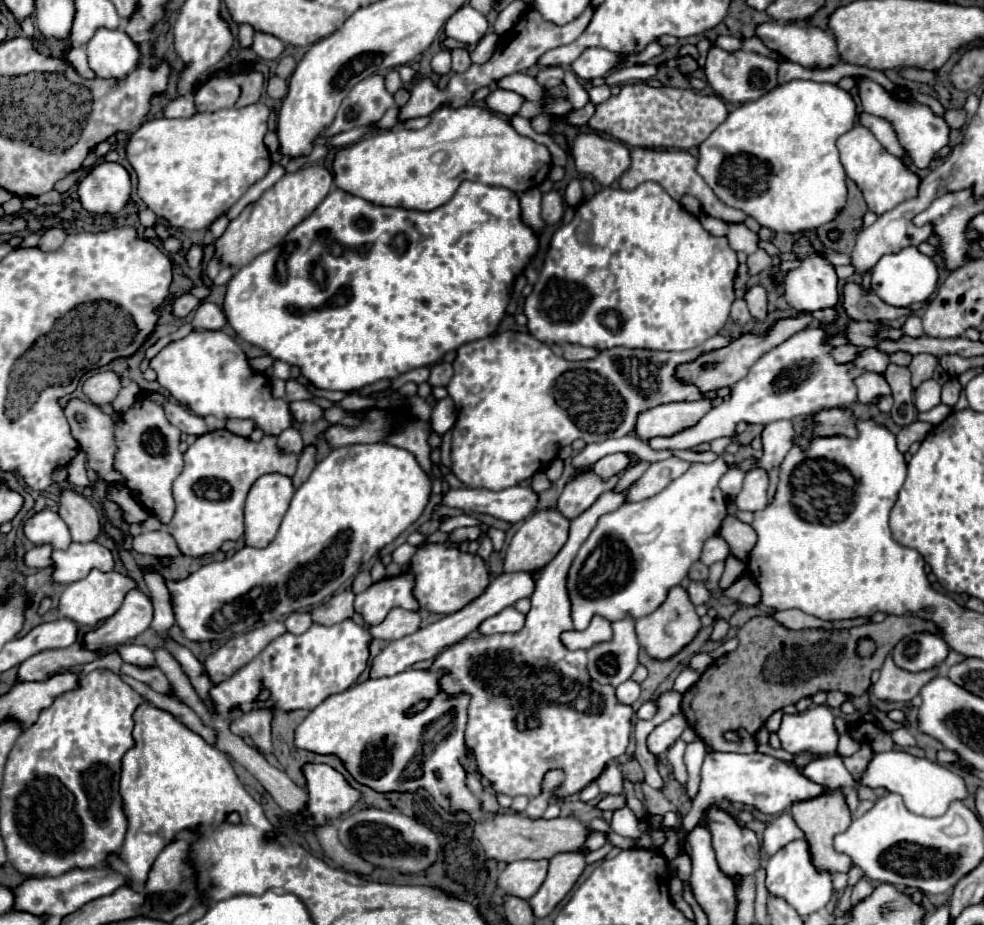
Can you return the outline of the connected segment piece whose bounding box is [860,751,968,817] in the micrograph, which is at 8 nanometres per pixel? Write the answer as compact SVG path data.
M888 751L888 753L878 753L870 761L860 785L868 785L872 789L884 787L892 793L898 793L904 797L908 811L916 815L926 815L926 817L940 817L948 809L948 803L956 799L964 799L968 795L964 779L958 771L950 767L942 767L938 763L932 763L928 759L920 759L908 753L898 753L898 751Z

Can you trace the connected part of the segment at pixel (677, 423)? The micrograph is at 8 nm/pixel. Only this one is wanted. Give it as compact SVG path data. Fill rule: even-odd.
M708 399L692 403L666 403L654 407L652 411L644 411L644 415L640 415L636 425L636 435L640 439L672 437L684 429L694 427L710 409L712 401Z

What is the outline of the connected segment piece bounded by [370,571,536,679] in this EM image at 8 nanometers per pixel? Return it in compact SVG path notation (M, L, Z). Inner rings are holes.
M516 571L516 573L502 573L498 575L496 579L490 581L490 585L486 587L486 591L474 599L472 603L468 603L464 609L424 627L424 629L418 629L416 633L412 635L406 635L402 639L396 639L392 641L372 663L372 669L370 669L370 677L372 679L378 679L378 677L384 677L384 675L396 675L400 671L406 671L410 669L414 663L418 661L426 661L426 659L434 659L442 649L462 641L464 637L468 637L468 633L472 633L474 629L478 629L478 625L500 613L502 609L514 605L518 599L524 599L524 597L530 597L534 593L534 587L536 587L536 581L534 581L534 573L536 571Z

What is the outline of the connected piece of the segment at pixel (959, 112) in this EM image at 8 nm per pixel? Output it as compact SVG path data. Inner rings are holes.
M946 109L944 111L944 121L948 123L950 129L960 129L966 123L968 115L966 109Z

